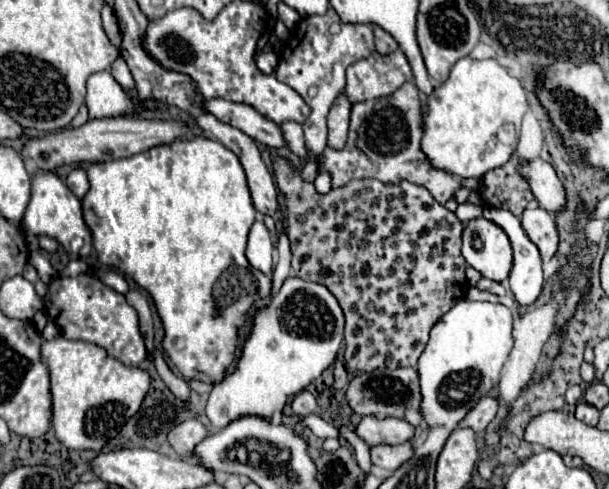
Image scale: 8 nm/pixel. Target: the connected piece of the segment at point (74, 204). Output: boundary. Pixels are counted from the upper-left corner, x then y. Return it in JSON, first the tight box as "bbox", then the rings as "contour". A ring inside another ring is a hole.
{"bbox":[23,172,92,257],"contour":[[[45,172],[45,174],[37,174],[33,176],[33,184],[31,184],[31,202],[25,210],[25,218],[23,218],[23,226],[29,234],[33,236],[49,236],[67,250],[73,257],[87,257],[92,251],[91,232],[85,226],[83,218],[81,218],[81,200],[77,196],[73,196],[69,192],[69,188],[53,174],[53,172]],[[73,236],[79,236],[85,240],[85,244],[70,244]]]}

